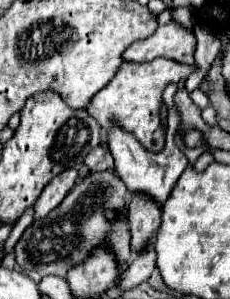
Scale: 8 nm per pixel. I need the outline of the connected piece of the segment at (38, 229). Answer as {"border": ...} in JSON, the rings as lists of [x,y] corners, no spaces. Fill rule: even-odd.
{"border":[[[92,172],[88,178],[84,178],[80,184],[76,184],[66,200],[50,212],[50,216],[32,222],[22,238],[16,244],[16,262],[22,270],[32,270],[38,272],[40,276],[66,276],[66,270],[74,266],[74,262],[82,262],[82,254],[102,238],[102,234],[110,234],[114,242],[114,250],[118,250],[118,258],[126,264],[130,258],[130,232],[126,220],[118,222],[118,226],[106,226],[102,218],[102,210],[106,206],[114,206],[114,210],[124,208],[124,198],[126,198],[126,186],[122,186],[122,180],[112,172]]]}

